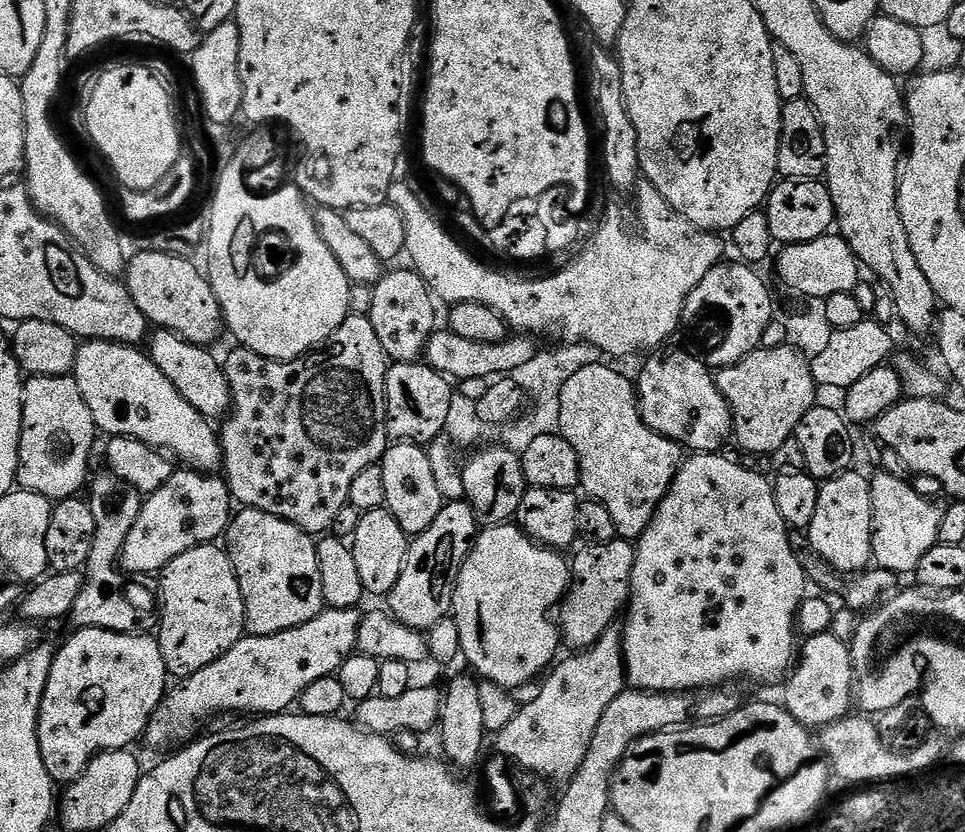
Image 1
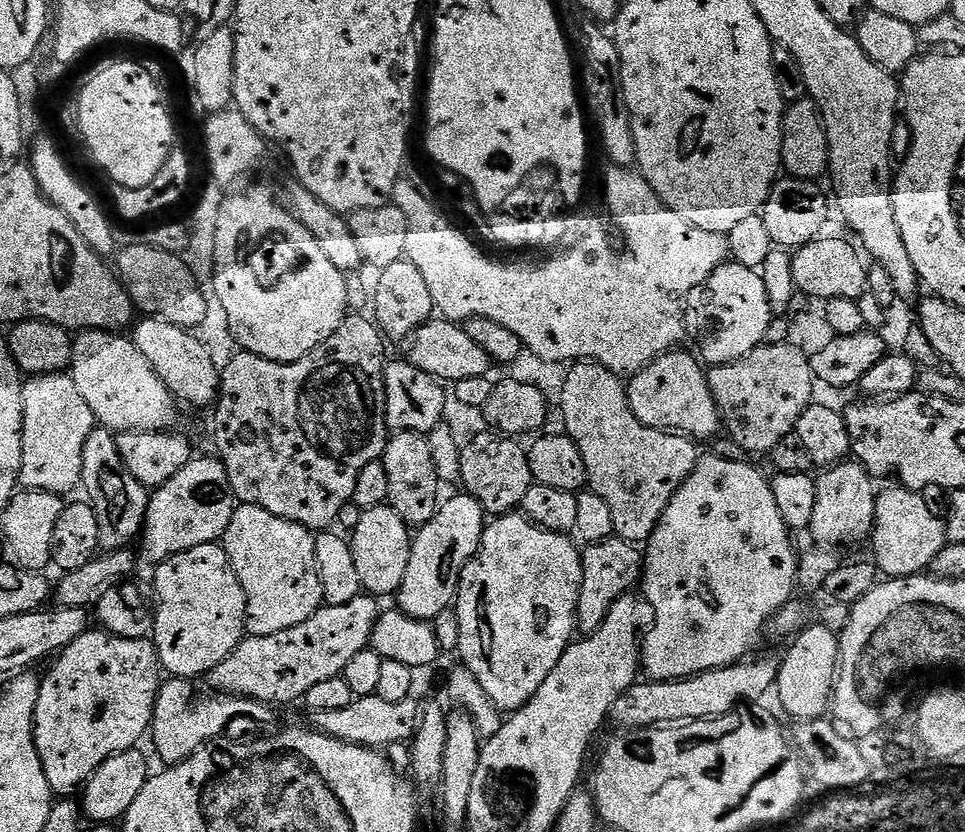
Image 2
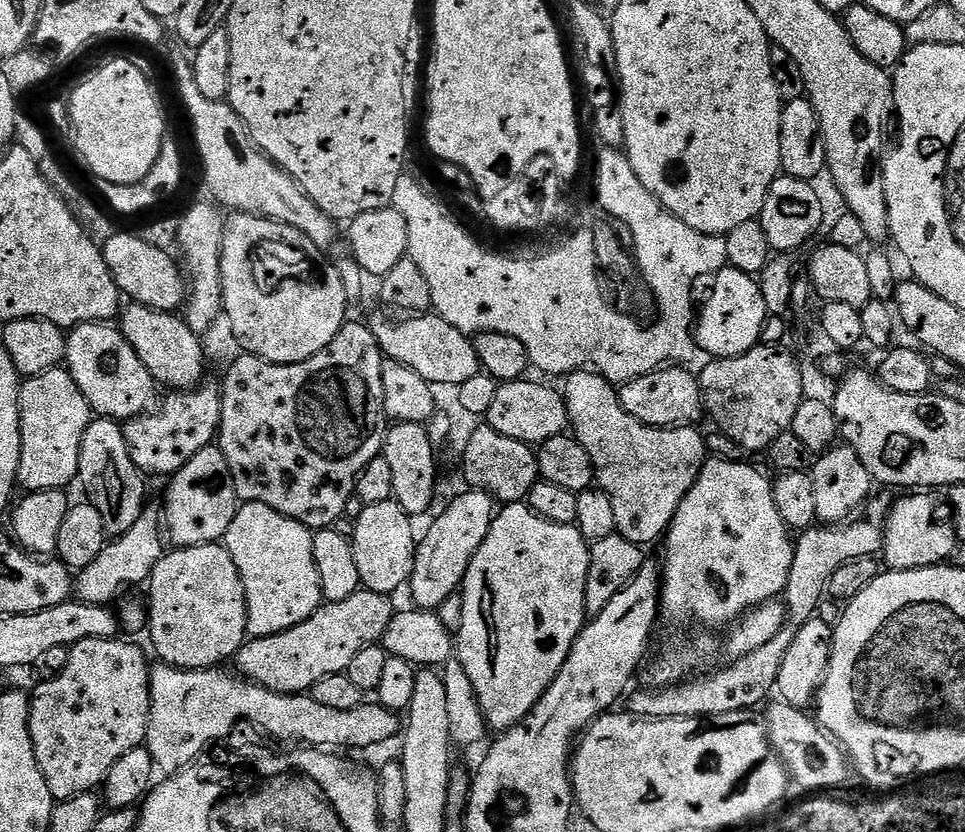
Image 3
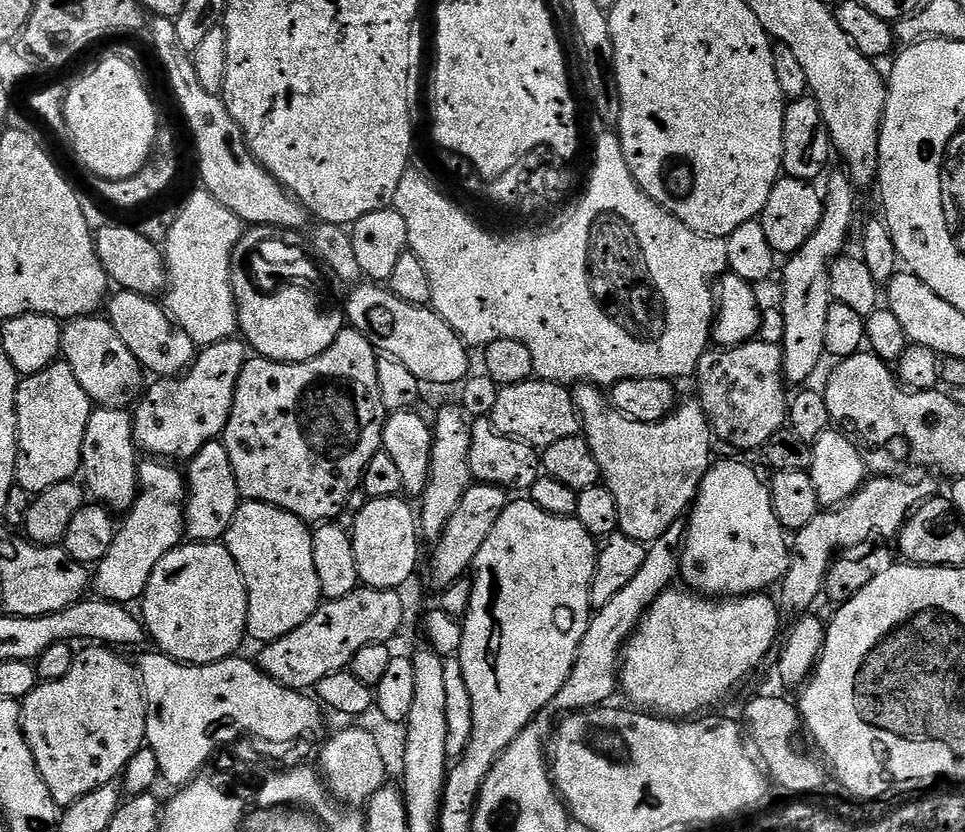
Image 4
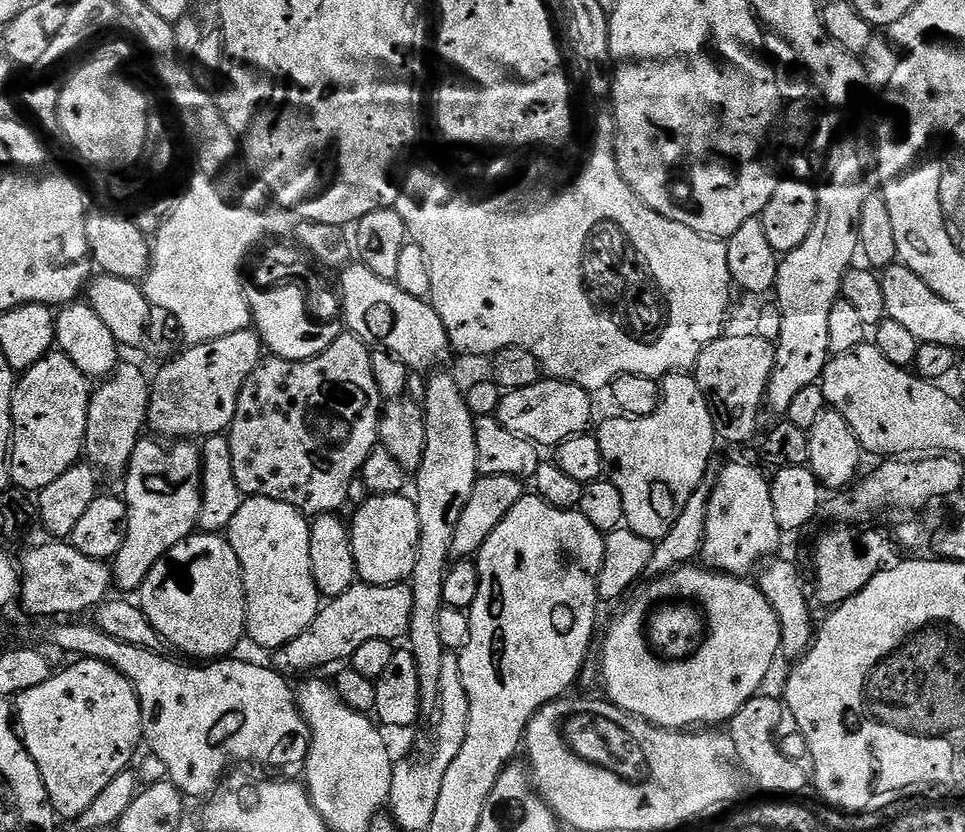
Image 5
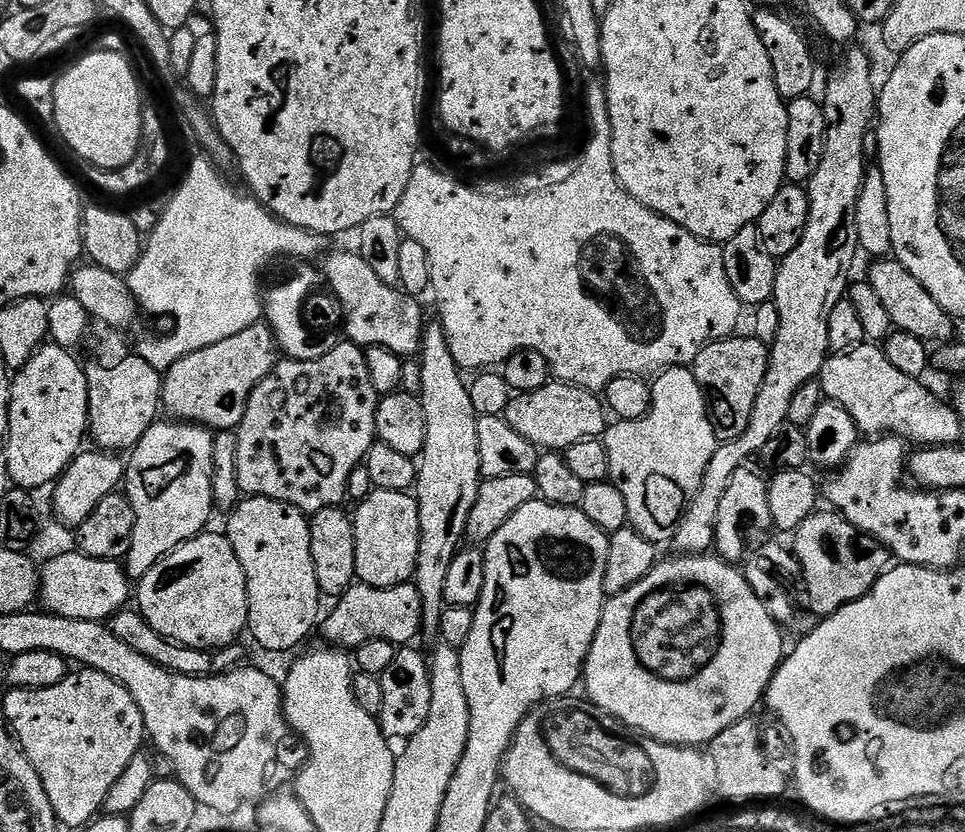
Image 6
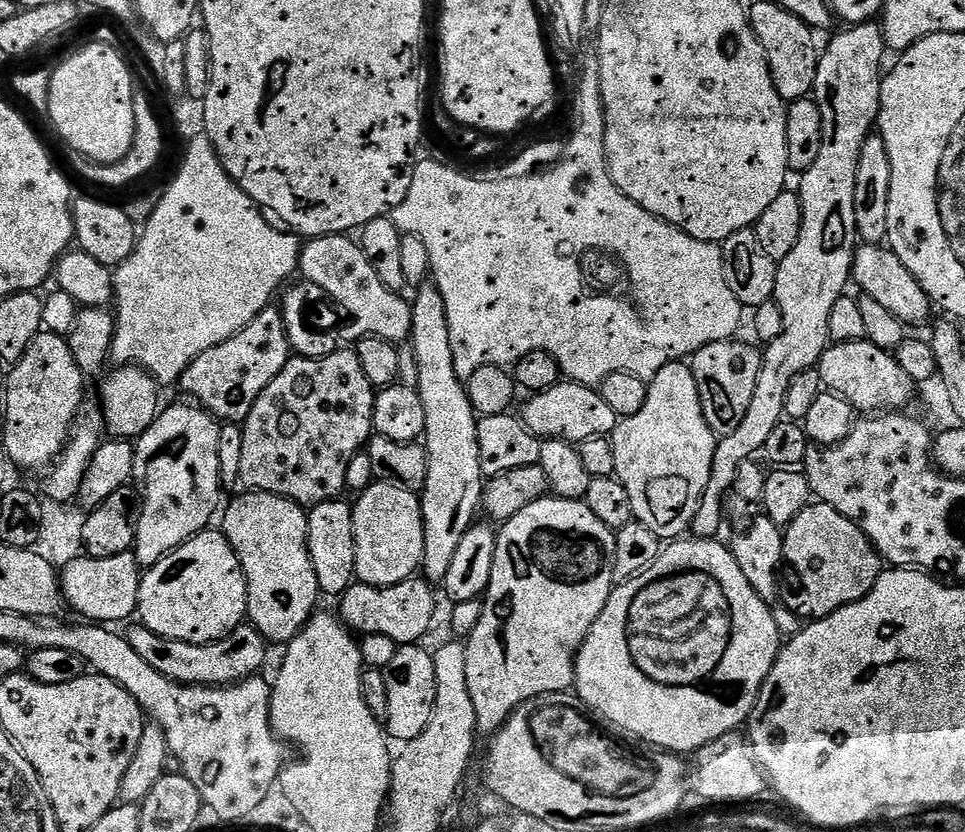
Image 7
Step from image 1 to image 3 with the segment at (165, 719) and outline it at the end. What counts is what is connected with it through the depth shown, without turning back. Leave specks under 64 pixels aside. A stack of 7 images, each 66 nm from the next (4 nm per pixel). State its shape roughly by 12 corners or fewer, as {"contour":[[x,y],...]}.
{"contour":[[361,590],[249,639],[245,680],[284,696],[380,644],[394,607]]}

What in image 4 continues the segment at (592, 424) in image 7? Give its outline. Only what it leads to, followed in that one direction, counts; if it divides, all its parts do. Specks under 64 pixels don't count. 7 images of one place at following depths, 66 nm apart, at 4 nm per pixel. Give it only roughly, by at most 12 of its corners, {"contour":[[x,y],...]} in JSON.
{"contour":[[503,385],[490,419],[543,450],[581,435],[565,385]]}

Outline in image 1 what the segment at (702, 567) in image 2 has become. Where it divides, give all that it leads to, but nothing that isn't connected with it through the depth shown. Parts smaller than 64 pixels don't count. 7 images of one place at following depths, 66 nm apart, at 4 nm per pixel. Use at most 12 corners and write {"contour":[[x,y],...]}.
{"contour":[[681,464],[636,557],[643,692],[772,684],[804,568],[772,480]]}

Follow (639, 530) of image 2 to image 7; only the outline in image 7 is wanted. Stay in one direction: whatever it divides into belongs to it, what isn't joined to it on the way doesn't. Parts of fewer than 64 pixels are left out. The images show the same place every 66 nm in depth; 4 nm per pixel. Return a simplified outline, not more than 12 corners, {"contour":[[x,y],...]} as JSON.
{"contour":[[687,363],[610,437],[632,519],[691,529],[718,439]]}

